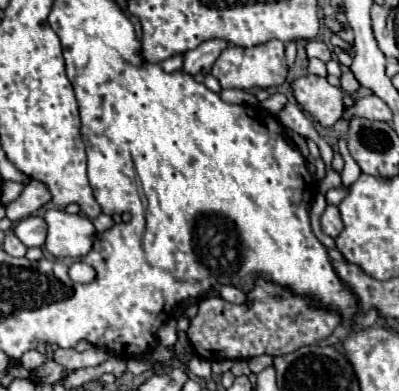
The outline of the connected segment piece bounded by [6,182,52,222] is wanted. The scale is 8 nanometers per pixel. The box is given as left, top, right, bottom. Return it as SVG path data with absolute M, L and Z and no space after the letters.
M30 182L22 194L18 196L18 200L14 200L12 204L6 206L6 218L12 222L18 222L22 218L26 218L28 214L34 214L40 206L44 206L46 202L50 202L50 192L42 182Z

